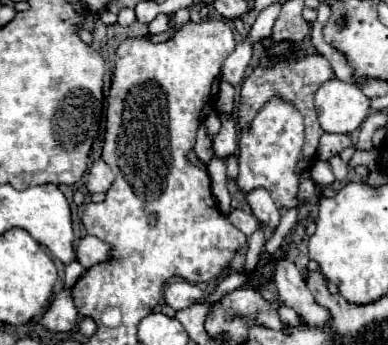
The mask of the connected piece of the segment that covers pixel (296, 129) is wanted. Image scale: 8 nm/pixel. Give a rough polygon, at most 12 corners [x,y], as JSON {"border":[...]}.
{"border":[[274,97],[240,133],[238,187],[294,207],[304,121]]}

